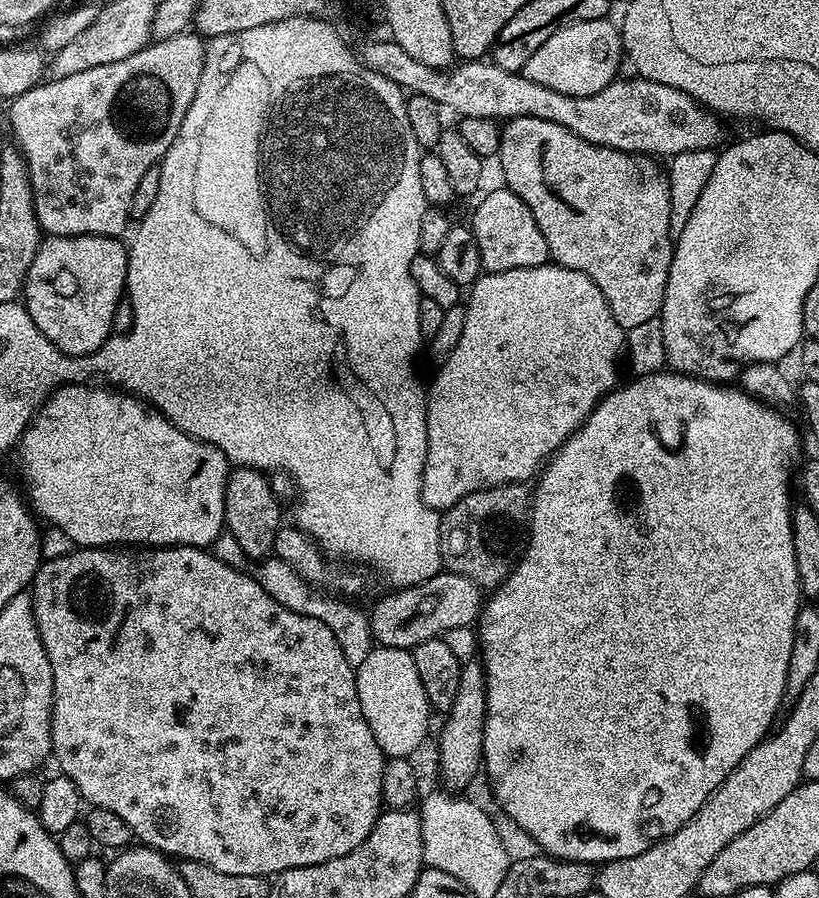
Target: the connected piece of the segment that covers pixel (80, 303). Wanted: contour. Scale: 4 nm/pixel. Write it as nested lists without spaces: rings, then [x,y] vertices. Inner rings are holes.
[[[45,235],[40,242],[40,248],[34,254],[34,262],[30,262],[28,276],[24,280],[22,289],[22,303],[27,308],[34,326],[52,343],[59,352],[66,356],[88,356],[91,352],[96,352],[108,337],[113,335],[112,323],[114,322],[114,310],[122,302],[128,287],[128,248],[123,239],[114,236],[49,236]]]

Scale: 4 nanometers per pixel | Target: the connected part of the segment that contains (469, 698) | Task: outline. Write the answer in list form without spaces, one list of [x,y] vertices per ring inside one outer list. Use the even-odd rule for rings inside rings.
[[[479,659],[469,660],[461,667],[454,702],[448,707],[443,717],[444,725],[440,728],[440,776],[444,779],[445,789],[464,790],[481,771],[484,754],[484,715],[487,709],[483,663]]]

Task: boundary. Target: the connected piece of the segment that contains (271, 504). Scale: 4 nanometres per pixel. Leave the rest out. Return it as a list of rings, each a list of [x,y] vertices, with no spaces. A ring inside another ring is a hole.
[[[233,467],[228,474],[226,498],[224,499],[224,523],[226,530],[238,538],[245,556],[249,561],[260,562],[273,551],[276,532],[282,527],[280,504],[276,492],[259,468]]]

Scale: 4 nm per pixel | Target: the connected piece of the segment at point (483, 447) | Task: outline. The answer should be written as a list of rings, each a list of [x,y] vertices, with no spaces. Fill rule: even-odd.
[[[549,262],[533,268],[490,272],[479,276],[475,284],[471,285],[469,292],[472,293],[469,296],[467,293],[466,296],[462,338],[458,338],[458,346],[454,346],[452,353],[439,365],[440,373],[433,378],[432,388],[430,384],[426,392],[428,398],[428,417],[426,418],[428,449],[426,450],[426,466],[422,478],[422,498],[426,502],[426,506],[437,510],[452,508],[462,498],[483,488],[531,481],[543,469],[548,457],[556,449],[561,448],[583,426],[585,418],[599,406],[601,400],[613,388],[617,387],[616,363],[620,358],[622,360],[622,353],[625,351],[625,329],[620,328],[614,314],[610,314],[610,306],[606,302],[602,290],[598,290],[595,282],[586,278],[586,274],[582,274],[578,270],[570,270],[563,268],[561,264]]]

